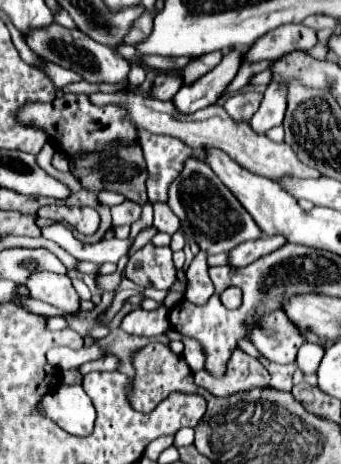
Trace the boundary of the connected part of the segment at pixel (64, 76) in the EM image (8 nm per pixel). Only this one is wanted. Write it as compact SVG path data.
M45 65L45 73L51 75L51 81L55 81L55 87L61 89L69 83L75 83L75 81L81 81L81 75L75 73L75 71L67 71L67 69L59 69L59 65Z

